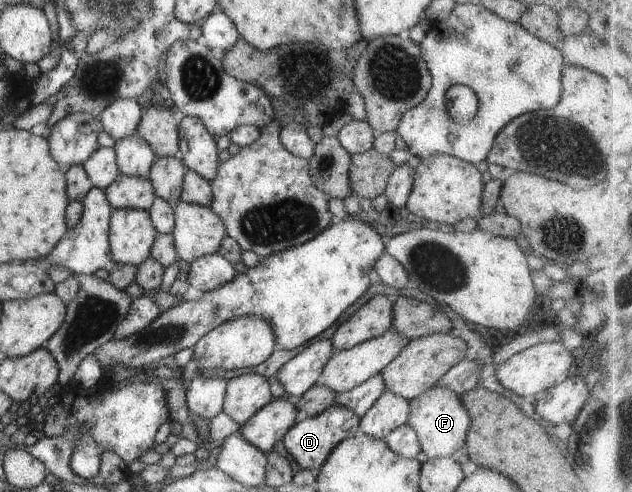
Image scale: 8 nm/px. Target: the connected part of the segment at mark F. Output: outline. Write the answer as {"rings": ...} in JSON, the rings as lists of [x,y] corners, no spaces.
{"rings":[[[441,385],[428,388],[416,399],[410,400],[410,413],[406,424],[415,431],[421,451],[427,454],[429,460],[441,457],[454,458],[463,444],[466,444],[466,434],[471,424],[471,417],[460,396],[453,392],[453,389]]]}

